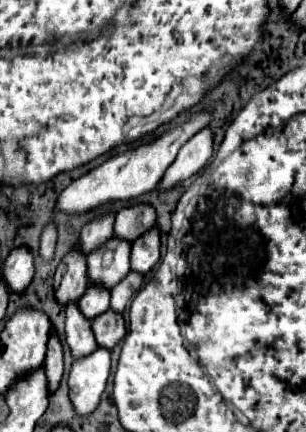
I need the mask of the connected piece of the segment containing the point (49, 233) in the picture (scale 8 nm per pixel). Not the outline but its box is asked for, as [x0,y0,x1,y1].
[39,223,57,261]

